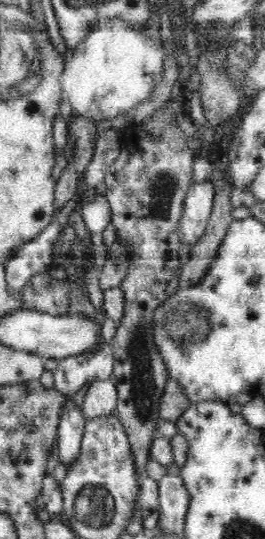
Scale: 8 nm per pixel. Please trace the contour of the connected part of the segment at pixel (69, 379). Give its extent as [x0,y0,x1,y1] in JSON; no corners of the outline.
[54,343,114,396]

